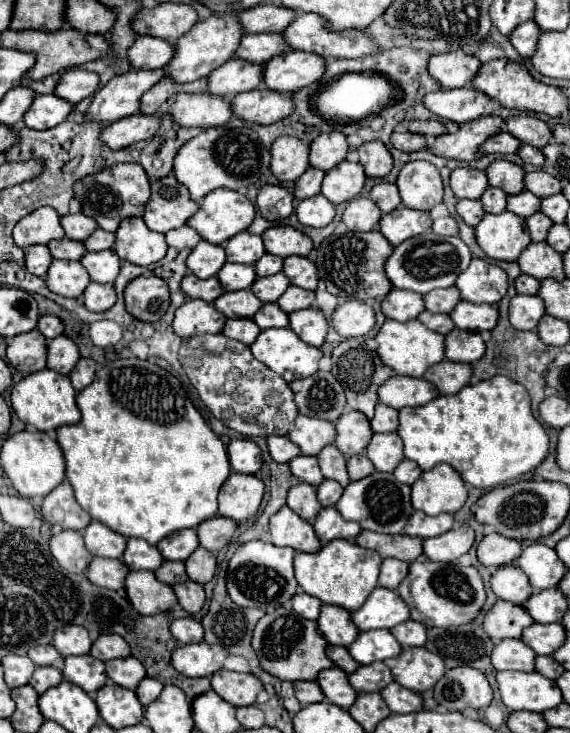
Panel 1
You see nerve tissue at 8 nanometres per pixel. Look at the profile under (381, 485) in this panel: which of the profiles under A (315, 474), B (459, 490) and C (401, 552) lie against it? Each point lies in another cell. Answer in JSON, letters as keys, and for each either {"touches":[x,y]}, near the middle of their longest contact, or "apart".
{"A":"apart","B":{"touches":[411,498]},"C":{"touches":[383,533]}}

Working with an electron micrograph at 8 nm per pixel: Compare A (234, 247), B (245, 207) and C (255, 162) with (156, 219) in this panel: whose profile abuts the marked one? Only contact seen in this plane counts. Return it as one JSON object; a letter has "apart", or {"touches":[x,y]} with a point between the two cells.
{"A":"apart","B":{"touches":[193,213]},"C":{"touches":[186,187]}}

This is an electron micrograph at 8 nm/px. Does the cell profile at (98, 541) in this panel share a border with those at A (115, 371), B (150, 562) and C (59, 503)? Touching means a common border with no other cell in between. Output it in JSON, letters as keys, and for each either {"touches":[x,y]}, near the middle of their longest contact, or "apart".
{"A":{"touches":[110,527]},"B":{"touches":[125,548]},"C":{"touches":[87,525]}}

